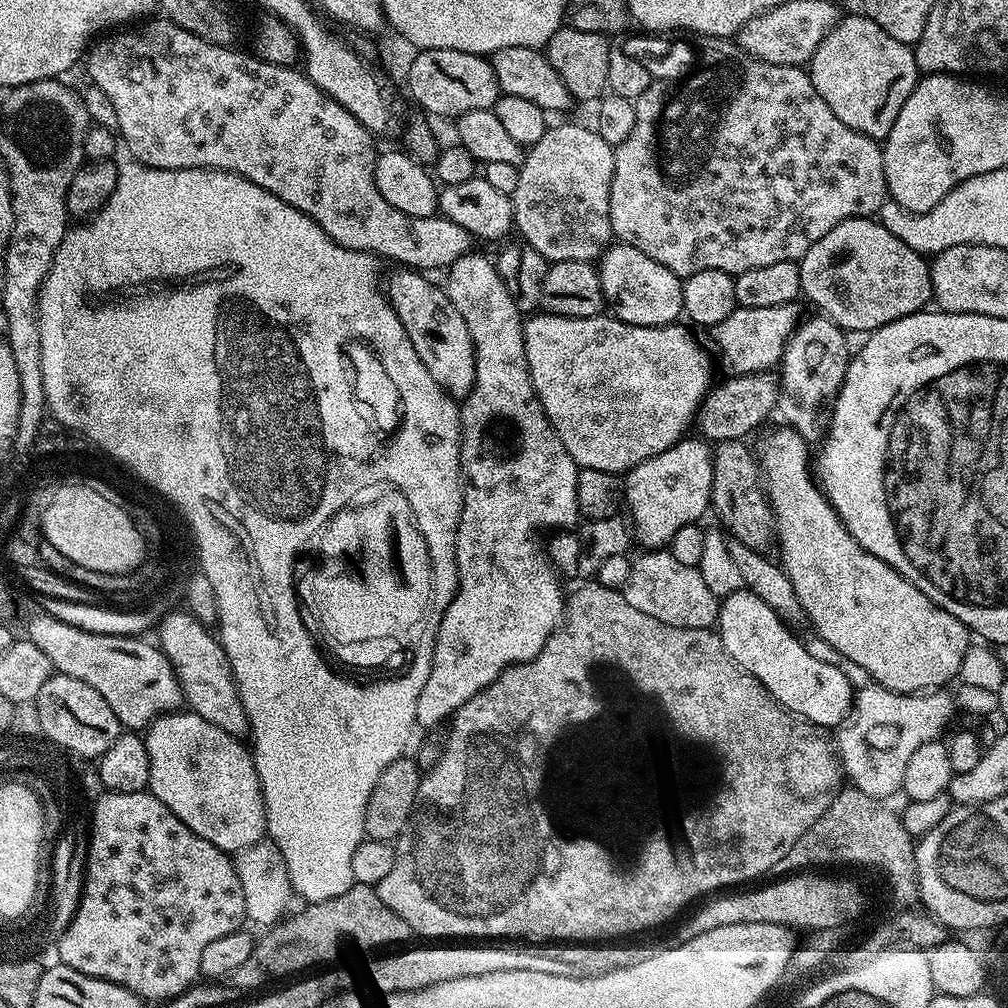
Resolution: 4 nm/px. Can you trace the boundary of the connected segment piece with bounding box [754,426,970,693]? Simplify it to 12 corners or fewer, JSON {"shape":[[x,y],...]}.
{"shape":[[789,426],[755,445],[811,631],[891,692],[970,630],[846,530]]}

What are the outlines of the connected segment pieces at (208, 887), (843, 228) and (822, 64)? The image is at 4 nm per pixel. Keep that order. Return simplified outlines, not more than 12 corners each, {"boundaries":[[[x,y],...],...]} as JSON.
{"boundaries":[[[101,794],[59,963],[183,996],[241,931],[233,857]],[[879,219],[838,222],[798,262],[845,333],[929,307],[929,261]],[[869,16],[810,61],[850,130],[883,142],[922,73]]]}

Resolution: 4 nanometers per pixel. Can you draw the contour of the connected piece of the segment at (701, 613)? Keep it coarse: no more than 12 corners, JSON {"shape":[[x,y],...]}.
{"shape":[[644,550],[622,589],[666,626],[712,628],[720,600],[699,568]]}

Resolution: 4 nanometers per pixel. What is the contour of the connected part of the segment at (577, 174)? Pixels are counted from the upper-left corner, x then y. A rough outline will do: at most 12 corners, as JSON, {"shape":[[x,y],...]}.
{"shape":[[553,123],[512,195],[519,239],[549,262],[613,243],[614,148]]}

